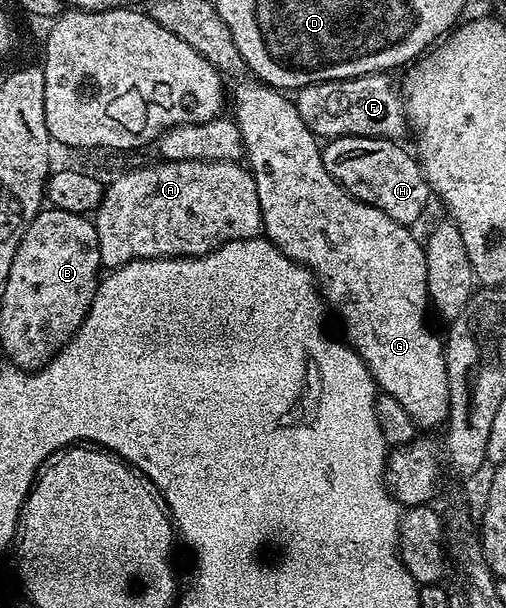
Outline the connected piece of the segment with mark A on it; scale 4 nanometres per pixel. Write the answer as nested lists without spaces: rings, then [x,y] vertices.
[[[163,160],[135,168],[106,185],[103,200],[93,219],[97,230],[99,263],[104,269],[119,268],[134,260],[170,256],[204,256],[225,242],[253,240],[263,232],[257,186],[242,163],[212,160]]]

